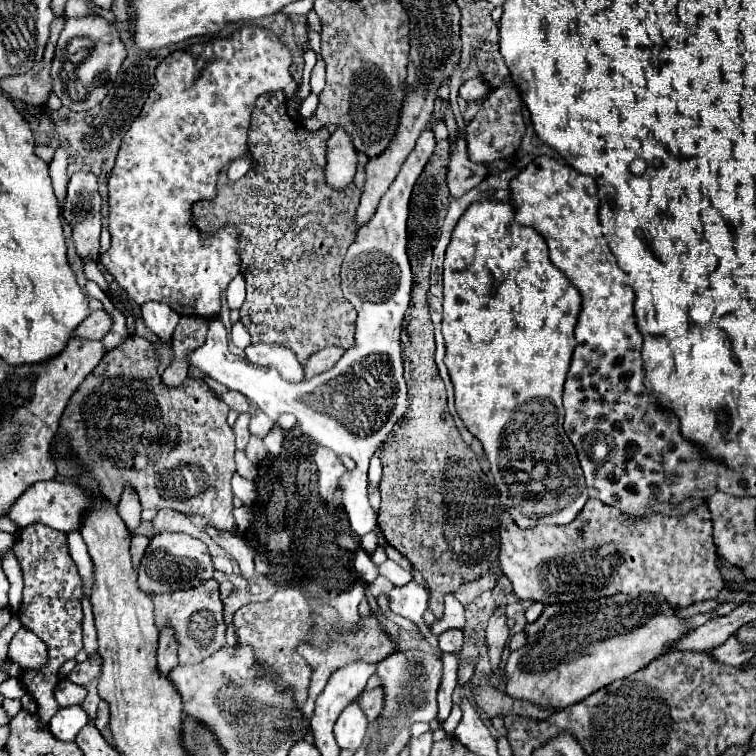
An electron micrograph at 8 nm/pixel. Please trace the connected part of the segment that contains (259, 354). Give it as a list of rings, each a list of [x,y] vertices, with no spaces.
[[[249,344],[245,348],[247,360],[257,364],[257,366],[265,366],[265,368],[275,368],[285,380],[289,382],[303,382],[303,368],[301,362],[297,360],[297,356],[293,354],[293,350],[285,348],[285,346],[277,346],[277,344]]]

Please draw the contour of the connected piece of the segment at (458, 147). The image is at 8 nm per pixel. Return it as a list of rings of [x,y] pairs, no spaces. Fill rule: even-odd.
[[[459,134],[451,146],[451,158],[449,158],[449,166],[447,166],[447,188],[449,194],[453,198],[463,196],[465,192],[469,192],[471,188],[475,188],[481,180],[485,180],[487,176],[487,168],[483,164],[479,164],[475,176],[475,164],[467,158],[467,148],[465,142],[459,140]]]

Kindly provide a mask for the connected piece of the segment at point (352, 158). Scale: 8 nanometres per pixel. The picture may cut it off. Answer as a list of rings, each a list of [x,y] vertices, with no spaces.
[[[335,128],[327,142],[327,184],[335,190],[343,190],[349,182],[353,182],[357,166],[357,152],[349,134],[341,128]]]

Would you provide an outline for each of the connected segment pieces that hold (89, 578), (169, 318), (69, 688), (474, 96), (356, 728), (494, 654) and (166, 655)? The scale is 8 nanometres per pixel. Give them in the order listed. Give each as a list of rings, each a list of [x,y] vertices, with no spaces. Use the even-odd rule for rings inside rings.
[[[69,532],[69,550],[71,550],[71,558],[75,560],[81,580],[83,580],[83,594],[91,594],[91,586],[93,586],[93,560],[87,552],[87,546],[81,538],[79,532]]]
[[[145,302],[141,304],[141,318],[145,326],[157,334],[161,342],[171,342],[173,330],[180,320],[180,316],[169,308],[165,302]]]
[[[59,680],[57,690],[55,690],[55,700],[61,708],[65,708],[65,706],[81,704],[85,694],[87,694],[87,690],[83,686],[77,686],[77,684],[67,682],[67,680]]]
[[[471,78],[459,88],[459,96],[463,100],[471,100],[471,102],[483,100],[489,92],[491,92],[491,88],[489,88],[487,80],[483,80],[483,78]]]
[[[349,704],[341,712],[333,728],[339,748],[345,750],[357,750],[365,738],[365,730],[367,730],[367,718],[357,704]]]
[[[497,610],[485,630],[485,642],[487,642],[487,654],[489,654],[489,664],[491,670],[497,672],[499,670],[499,662],[501,662],[501,652],[505,642],[509,640],[509,628],[507,628],[507,616],[503,610]]]
[[[165,626],[165,630],[159,636],[157,660],[159,660],[161,674],[169,674],[169,670],[177,666],[177,638],[175,638],[175,630],[171,626]]]

